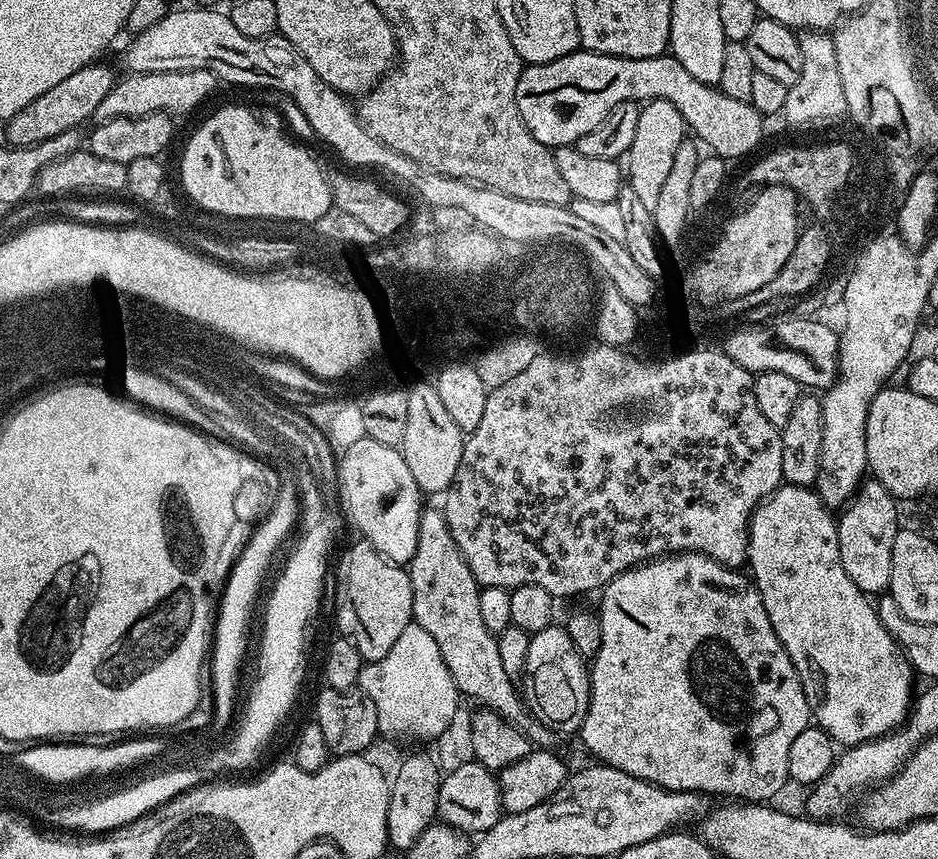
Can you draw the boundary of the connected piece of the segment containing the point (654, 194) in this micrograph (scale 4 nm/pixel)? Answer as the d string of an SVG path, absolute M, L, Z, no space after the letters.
M649 100L641 107L634 143L626 157L626 184L648 208L658 203L662 185L674 163L674 154L678 154L678 146L682 146L685 139L686 125L682 114L678 114L678 106L670 106L665 100Z

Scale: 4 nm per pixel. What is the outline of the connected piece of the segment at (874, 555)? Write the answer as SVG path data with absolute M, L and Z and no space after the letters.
M868 478L861 483L850 503L839 513L838 554L842 554L842 567L850 574L850 582L866 594L884 594L890 586L890 570L894 567L894 538L902 527L896 517L897 497L882 486L882 482Z

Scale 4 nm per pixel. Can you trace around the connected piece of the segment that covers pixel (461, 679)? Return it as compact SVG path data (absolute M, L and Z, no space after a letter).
M425 507L420 514L418 522L418 548L414 550L414 558L407 565L408 577L410 578L410 590L412 591L412 619L415 624L422 626L422 630L438 642L438 650L442 650L442 662L446 662L446 670L450 670L450 678L454 678L457 690L461 697L477 700L477 705L489 708L504 720L510 721L517 730L526 734L529 745L540 750L548 750L553 747L552 743L558 740L557 733L550 729L538 718L529 712L523 697L512 686L513 677L506 674L502 667L502 657L498 654L498 642L496 636L490 630L486 630L482 622L482 613L478 607L478 594L480 585L477 584L470 566L462 558L454 542L450 530L446 526L446 518L439 507Z

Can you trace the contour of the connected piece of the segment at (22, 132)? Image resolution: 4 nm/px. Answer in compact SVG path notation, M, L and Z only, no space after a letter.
M93 62L82 66L82 70L74 70L70 78L62 78L54 90L46 90L39 98L34 98L26 110L18 110L18 114L11 116L6 122L8 128L7 143L13 148L29 148L47 140L53 140L58 134L79 129L95 117L98 106L106 99L106 94L115 86L118 76L114 74L104 62Z

